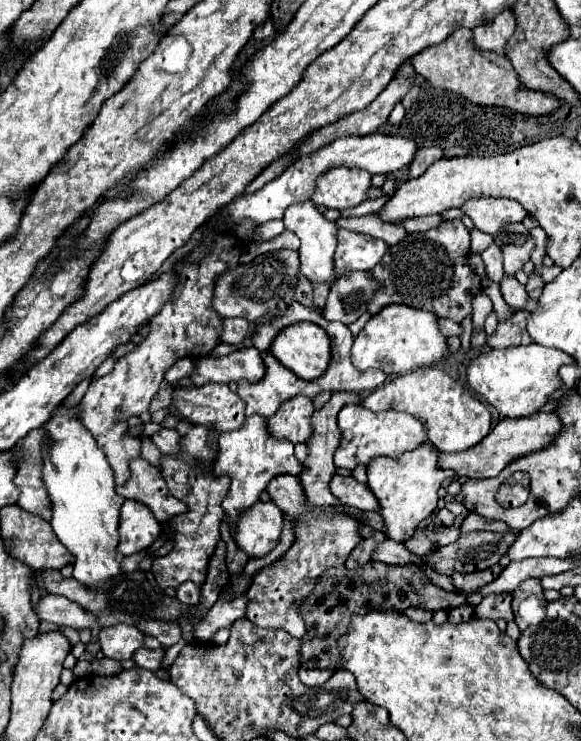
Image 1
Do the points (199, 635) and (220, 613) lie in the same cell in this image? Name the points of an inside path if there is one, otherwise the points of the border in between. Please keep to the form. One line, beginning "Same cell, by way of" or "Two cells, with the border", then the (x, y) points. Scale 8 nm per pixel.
Same cell, by way of (213, 627)

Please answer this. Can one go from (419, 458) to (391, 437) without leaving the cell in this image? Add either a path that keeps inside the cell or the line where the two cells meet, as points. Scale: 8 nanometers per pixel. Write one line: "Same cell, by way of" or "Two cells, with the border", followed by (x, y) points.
Two cells, with the border (367, 466), (372, 459), (381, 456), (399, 459), (404, 453), (414, 451), (416, 447), (422, 446), (426, 442)

